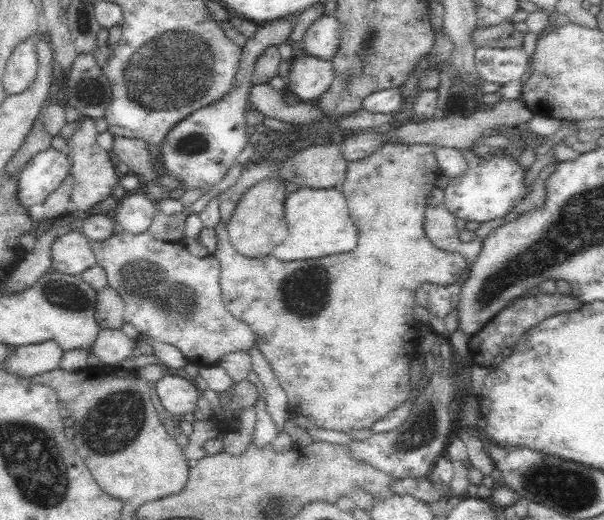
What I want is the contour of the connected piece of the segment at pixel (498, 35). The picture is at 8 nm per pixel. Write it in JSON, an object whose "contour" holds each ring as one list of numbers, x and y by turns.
{"contour":[[508,22,499,23,491,26,478,26,471,35,473,46,497,47,504,49,507,47,523,47,524,32,514,28,514,24]]}

